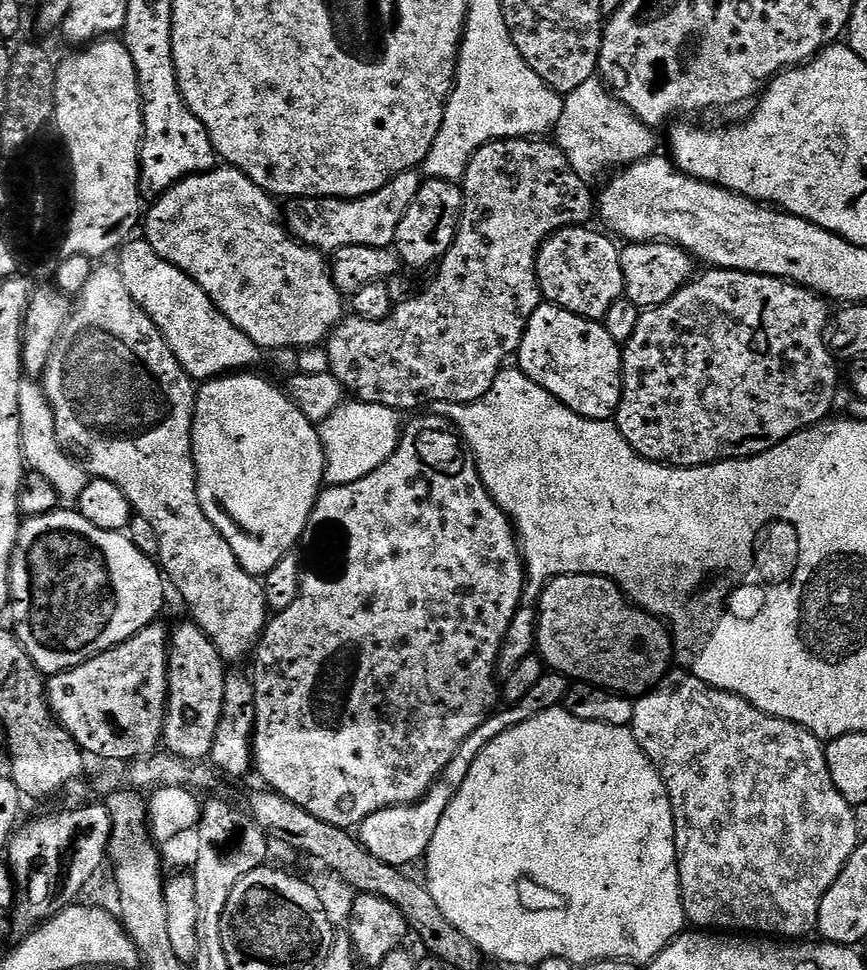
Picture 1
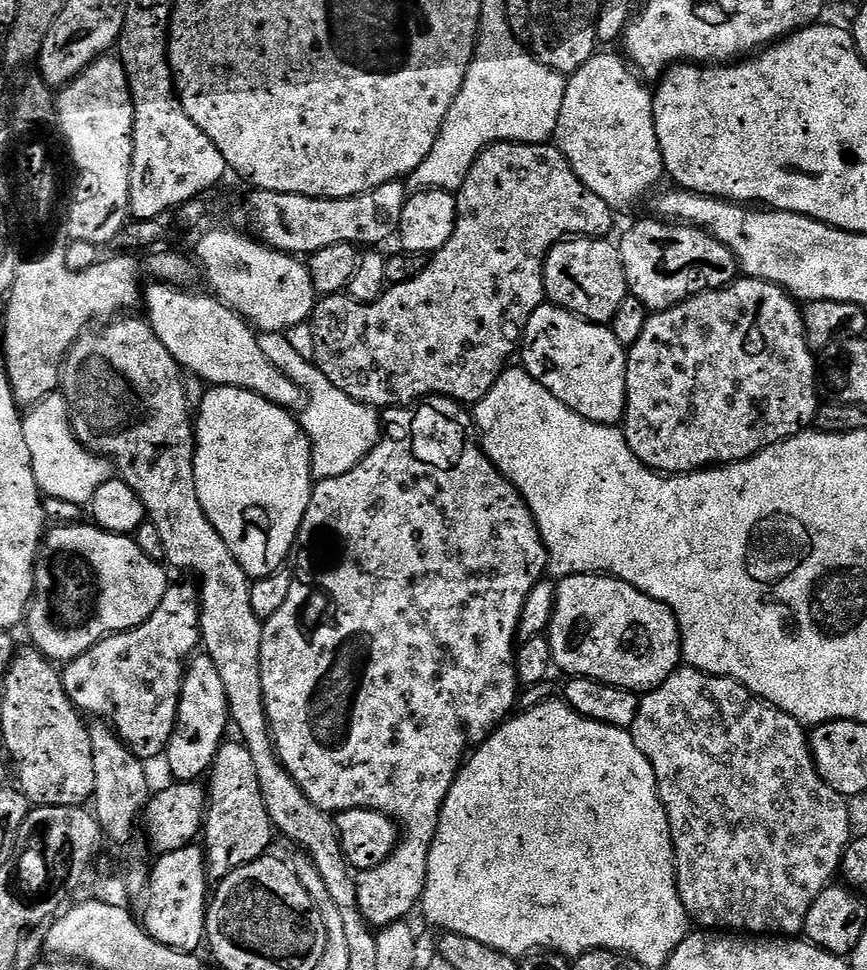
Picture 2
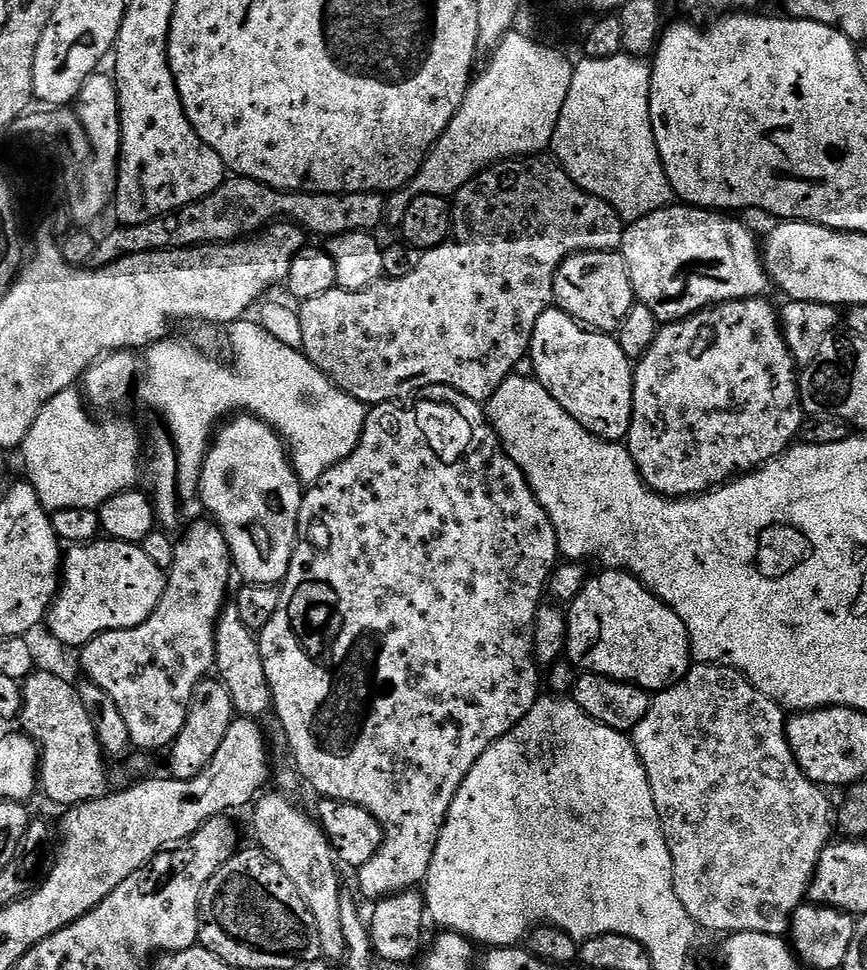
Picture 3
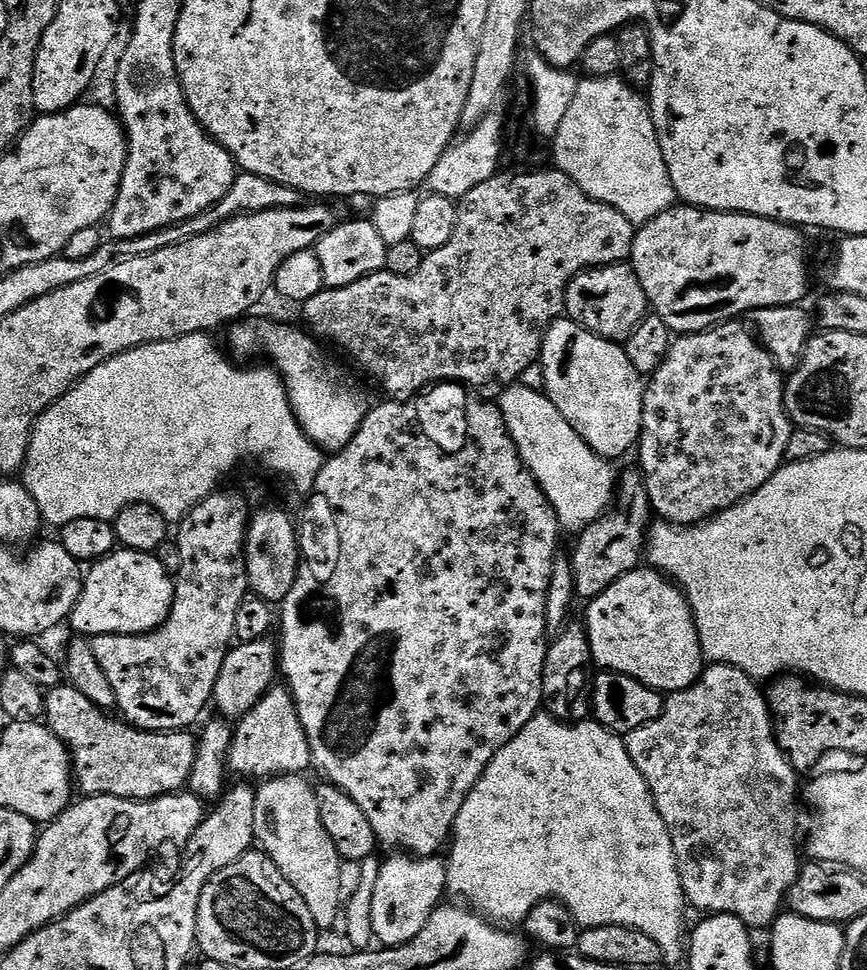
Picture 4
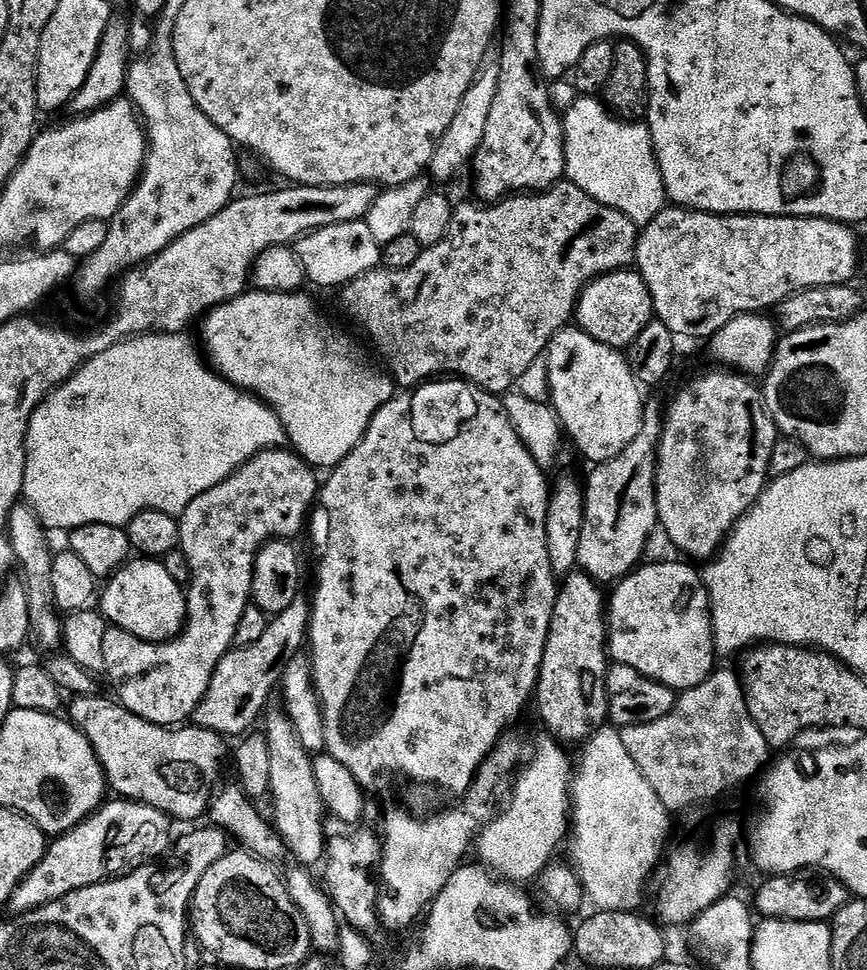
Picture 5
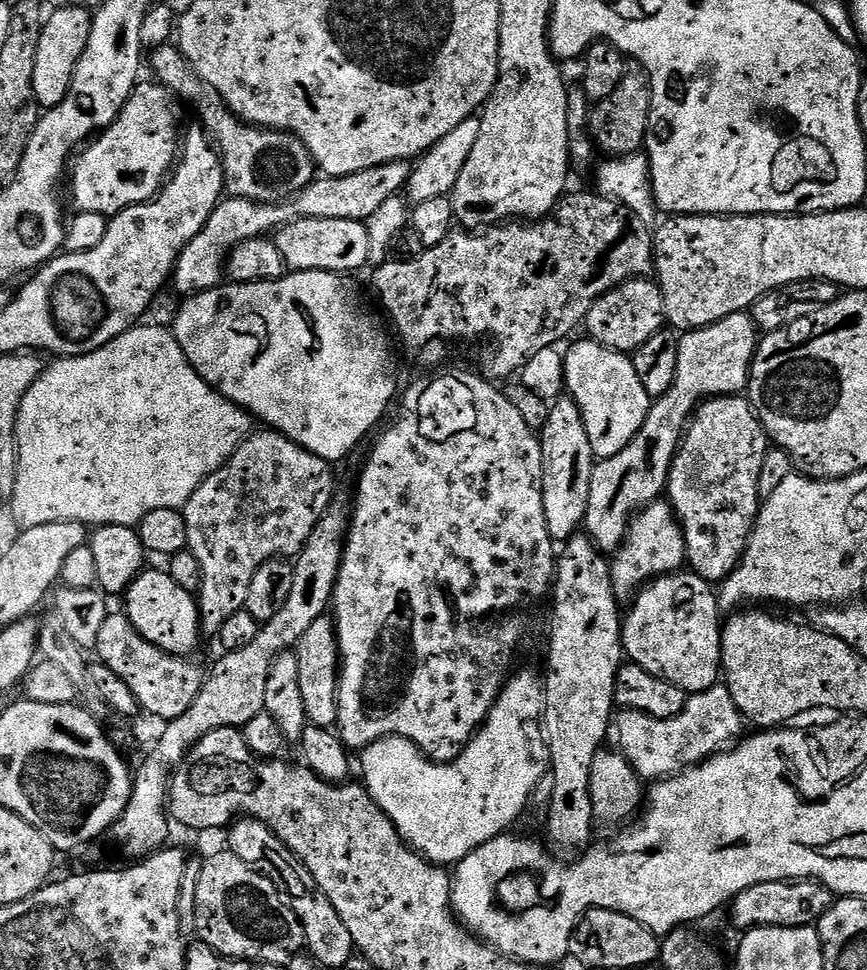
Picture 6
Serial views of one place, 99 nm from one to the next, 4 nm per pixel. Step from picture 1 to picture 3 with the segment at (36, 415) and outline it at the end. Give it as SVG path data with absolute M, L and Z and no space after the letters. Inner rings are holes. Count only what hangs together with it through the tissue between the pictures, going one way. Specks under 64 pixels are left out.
M70 387L50 398L50 402L40 408L38 418L34 418L34 426L30 426L30 434L26 434L22 445L24 468L28 471L26 480L34 486L42 506L49 513L71 508L99 509L101 504L114 498L114 494L131 492L141 483L142 444L140 448L139 430L128 420L108 420L105 424L95 424L91 414L85 397L75 387Z

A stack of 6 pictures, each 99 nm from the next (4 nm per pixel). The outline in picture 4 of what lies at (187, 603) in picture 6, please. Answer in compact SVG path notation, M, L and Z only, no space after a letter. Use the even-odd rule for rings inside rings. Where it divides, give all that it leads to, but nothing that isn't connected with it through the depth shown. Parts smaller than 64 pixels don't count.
M120 548L108 556L101 556L91 565L92 568L83 573L80 586L80 597L70 617L73 633L84 638L101 636L102 634L122 634L123 636L137 636L143 632L152 632L170 614L172 599L177 585L172 584L173 577L158 562L158 558L151 552L135 552L129 548Z

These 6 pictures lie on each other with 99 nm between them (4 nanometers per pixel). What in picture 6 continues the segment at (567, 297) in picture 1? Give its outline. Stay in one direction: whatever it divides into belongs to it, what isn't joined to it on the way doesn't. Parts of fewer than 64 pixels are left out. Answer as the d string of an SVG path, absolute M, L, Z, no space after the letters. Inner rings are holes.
M641 278L611 288L590 306L587 328L587 335L595 344L625 354L637 352L666 328L666 302L659 283L652 278Z

